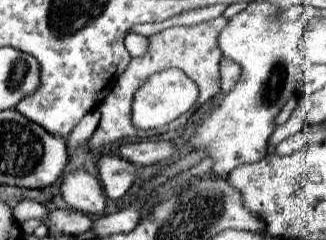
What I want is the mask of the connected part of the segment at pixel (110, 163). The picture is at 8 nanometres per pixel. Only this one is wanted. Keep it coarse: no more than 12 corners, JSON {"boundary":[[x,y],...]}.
{"boundary":[[120,156],[98,160],[110,200],[118,200],[136,180],[138,166]]}

